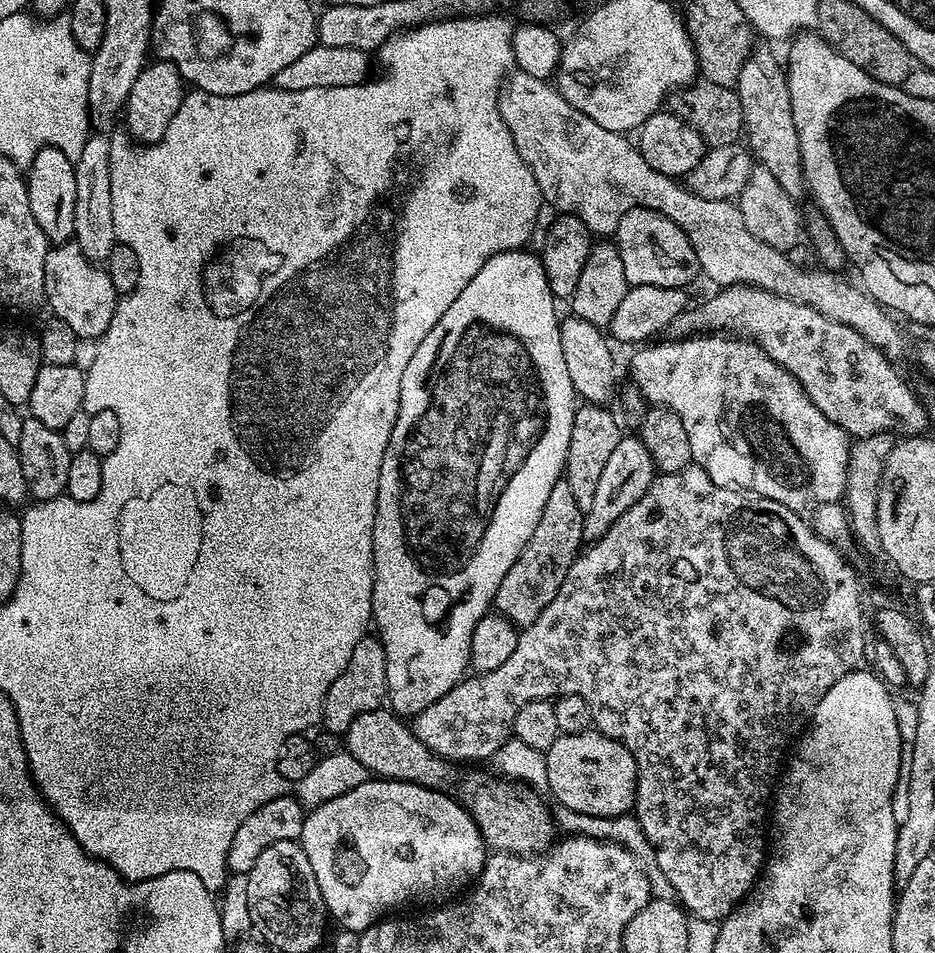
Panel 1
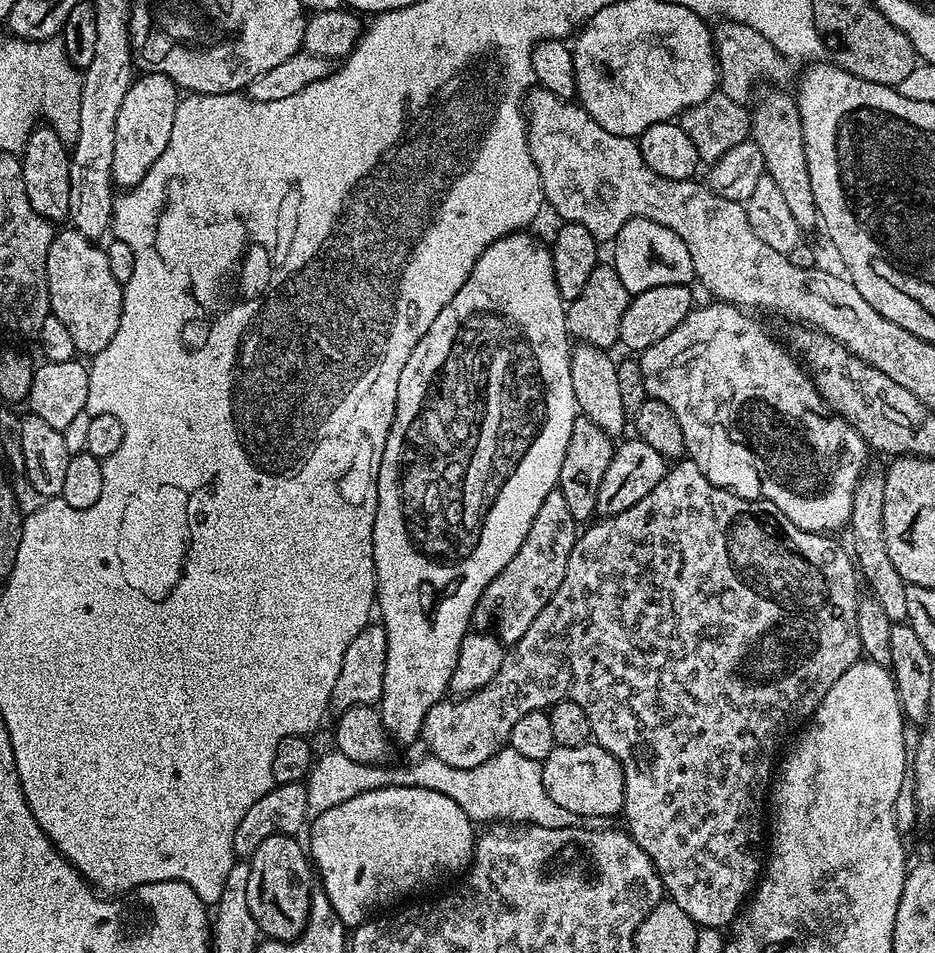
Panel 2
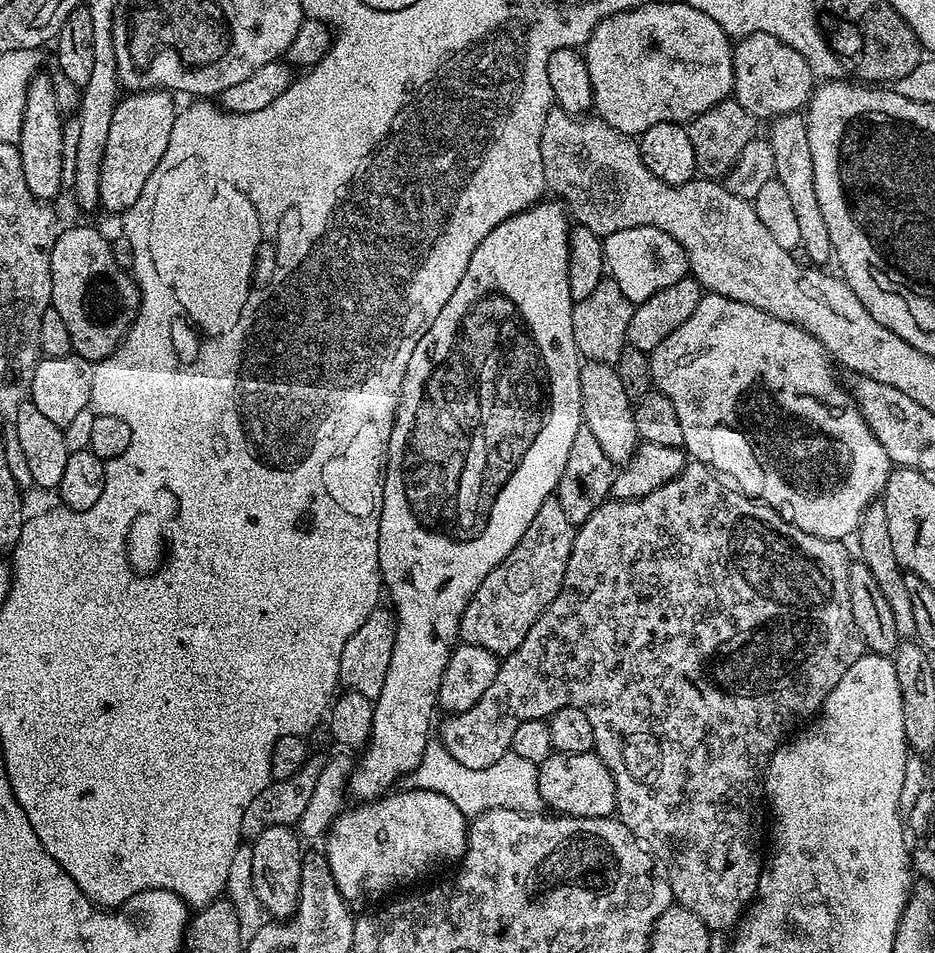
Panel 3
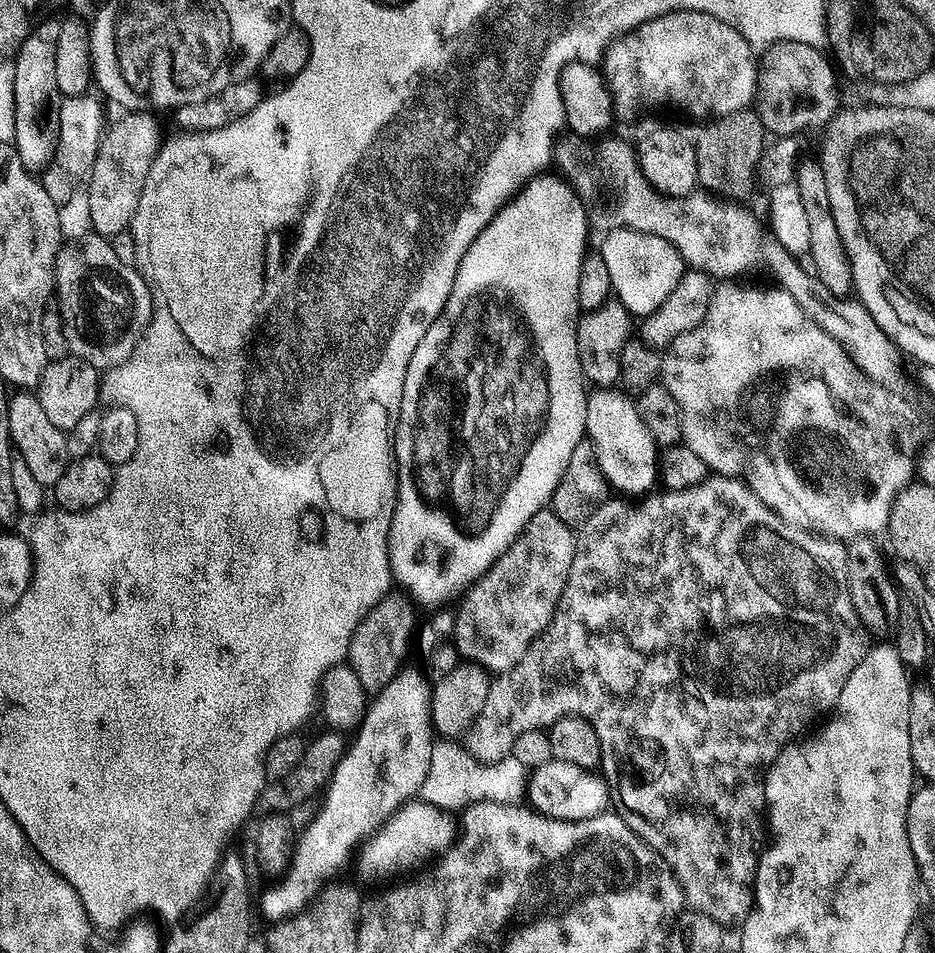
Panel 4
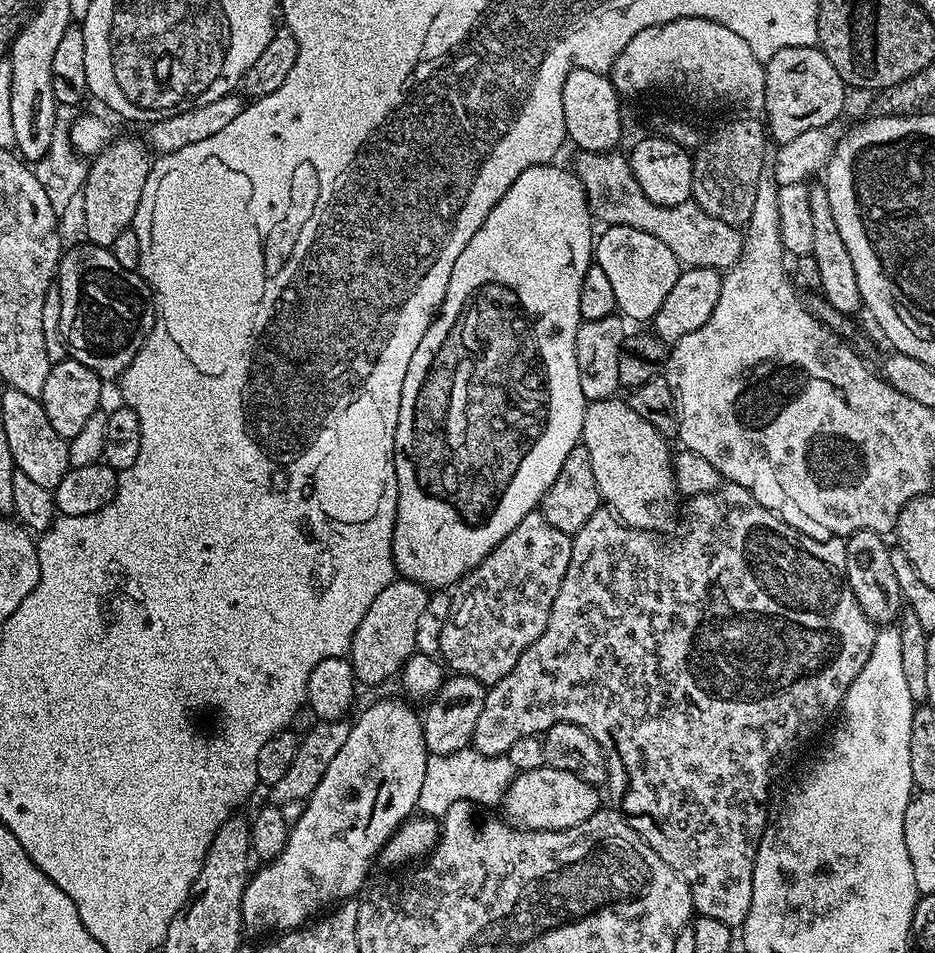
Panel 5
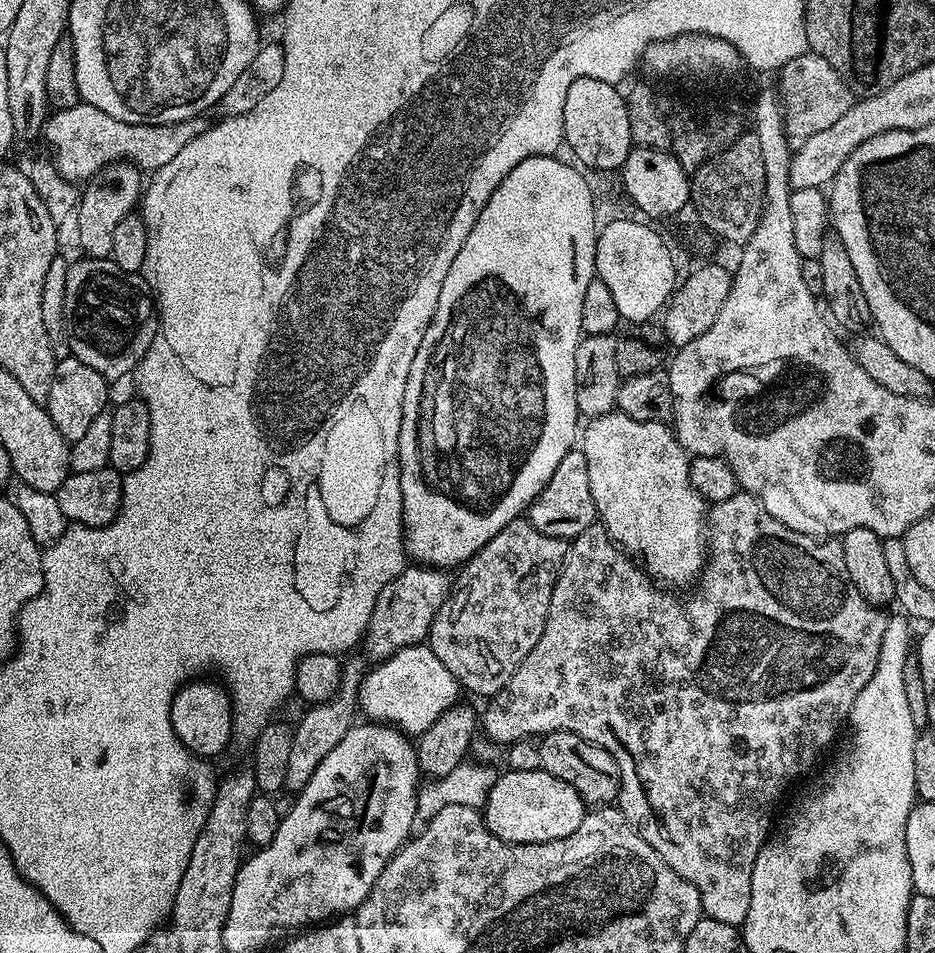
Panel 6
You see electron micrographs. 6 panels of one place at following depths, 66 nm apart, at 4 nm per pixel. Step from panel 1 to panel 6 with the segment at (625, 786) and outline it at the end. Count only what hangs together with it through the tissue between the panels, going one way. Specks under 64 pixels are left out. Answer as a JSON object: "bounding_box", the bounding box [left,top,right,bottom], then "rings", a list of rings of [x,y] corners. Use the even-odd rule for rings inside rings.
{"bounding_box":[482,769,586,844],"rings":[[[541,769],[505,773],[497,775],[482,809],[486,826],[495,836],[511,844],[541,844],[566,838],[582,826],[586,805],[570,782],[562,782],[562,778]]]}

